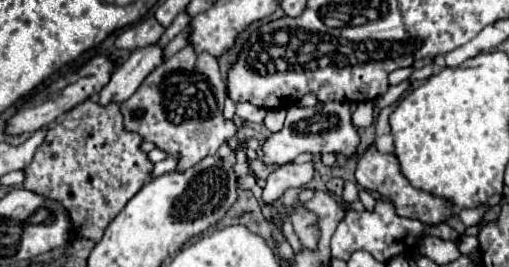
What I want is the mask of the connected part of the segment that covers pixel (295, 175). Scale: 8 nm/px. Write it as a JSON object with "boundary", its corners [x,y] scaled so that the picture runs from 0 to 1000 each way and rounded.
{"boundary":[[[619,577],[619,592],[611,607],[599,614],[560,614],[544,637],[536,637],[525,674],[521,674],[521,704],[517,704],[517,757],[540,757],[564,704],[591,704],[603,693],[619,652],[619,607],[631,592],[631,577]]]}

